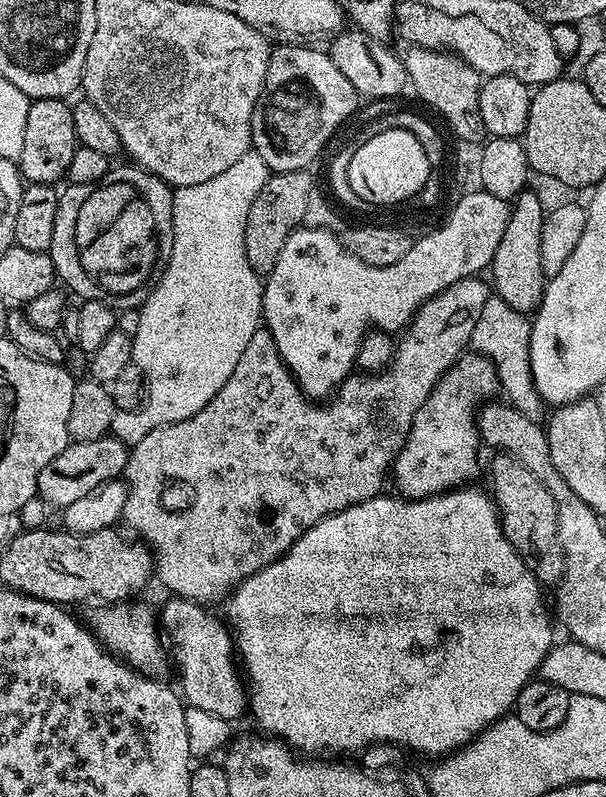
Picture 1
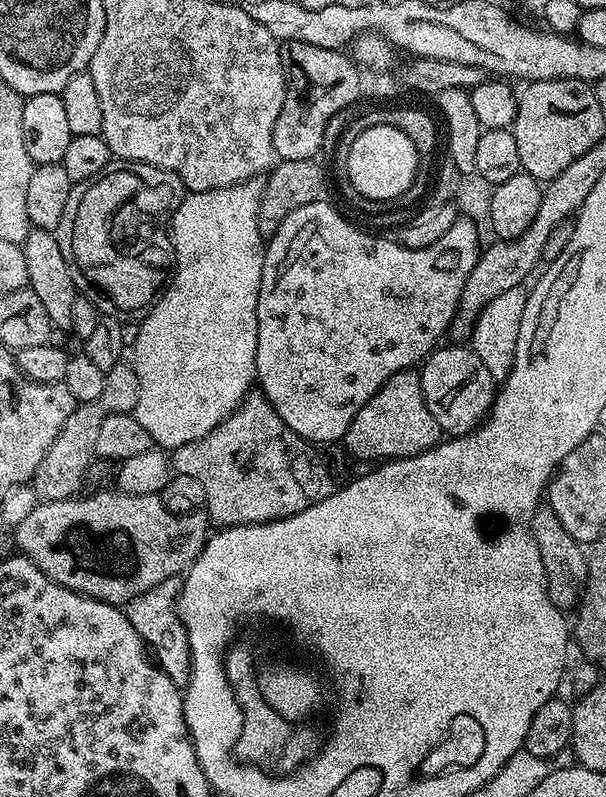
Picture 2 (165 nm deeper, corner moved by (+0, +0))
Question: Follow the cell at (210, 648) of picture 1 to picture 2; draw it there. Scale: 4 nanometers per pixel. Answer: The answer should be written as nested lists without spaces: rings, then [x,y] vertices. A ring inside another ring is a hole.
[[[171,576],[166,578],[166,582],[158,582],[158,586],[146,590],[146,594],[138,594],[138,598],[134,598],[126,606],[130,626],[138,630],[138,634],[150,649],[155,663],[178,686],[187,685],[192,669],[190,642],[178,611],[178,601],[183,585],[183,579],[180,576]]]

